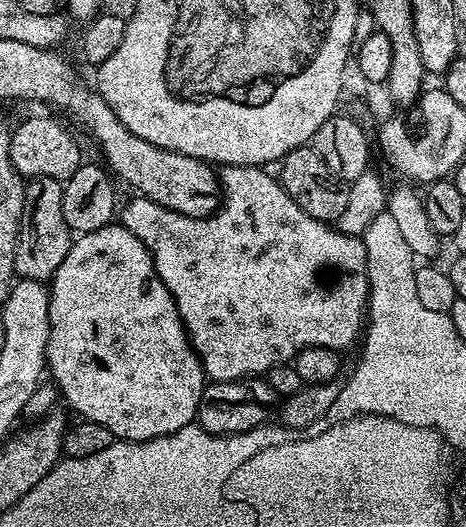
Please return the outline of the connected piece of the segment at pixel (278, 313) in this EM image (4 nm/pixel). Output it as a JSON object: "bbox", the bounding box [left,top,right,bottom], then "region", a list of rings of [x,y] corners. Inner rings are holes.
{"bbox":[120,166,370,383],"region":[[[223,166],[220,206],[207,219],[193,219],[141,197],[134,197],[120,211],[121,226],[128,228],[148,249],[160,281],[164,281],[174,299],[207,380],[216,383],[265,376],[273,367],[289,364],[309,347],[345,352],[345,347],[359,342],[368,315],[370,282],[361,238],[308,217],[284,193],[281,182],[266,171],[269,170],[262,167]],[[321,315],[326,323],[298,323]]]}

